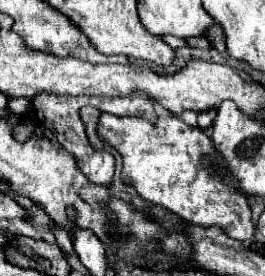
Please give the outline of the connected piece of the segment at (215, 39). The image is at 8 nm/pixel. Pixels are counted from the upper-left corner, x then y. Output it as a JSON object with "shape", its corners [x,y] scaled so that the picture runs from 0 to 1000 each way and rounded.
{"shape":[[[819,83],[789,91],[774,127],[781,127],[789,156],[804,163],[804,178],[819,178],[819,185],[849,185],[849,134],[842,134],[842,105],[826,105]]]}

